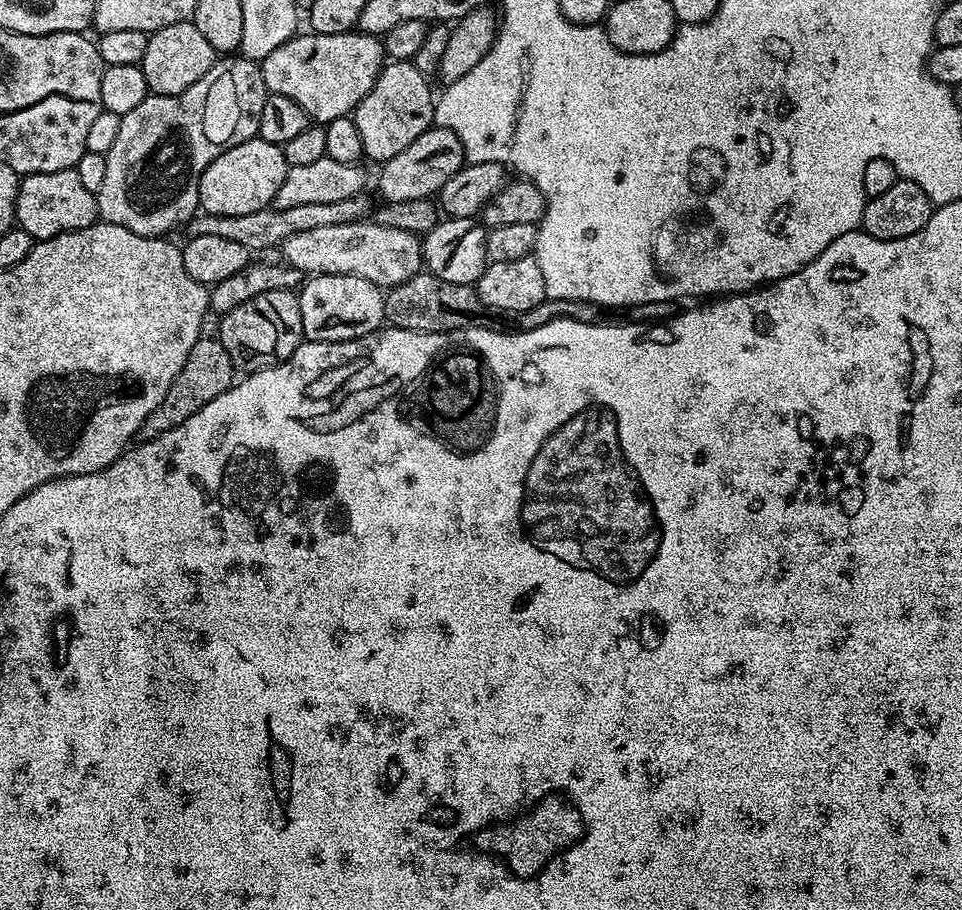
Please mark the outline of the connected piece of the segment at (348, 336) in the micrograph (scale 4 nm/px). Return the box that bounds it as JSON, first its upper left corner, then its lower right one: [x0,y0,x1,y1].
[298,274,385,342]

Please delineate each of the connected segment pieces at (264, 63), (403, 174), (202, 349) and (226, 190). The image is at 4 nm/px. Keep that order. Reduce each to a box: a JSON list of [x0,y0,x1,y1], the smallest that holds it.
[[259,30,386,126],[376,128,466,202],[138,335,238,441],[200,138,288,216]]

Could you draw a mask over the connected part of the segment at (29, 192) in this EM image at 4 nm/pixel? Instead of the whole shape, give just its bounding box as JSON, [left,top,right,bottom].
[16,168,97,241]

